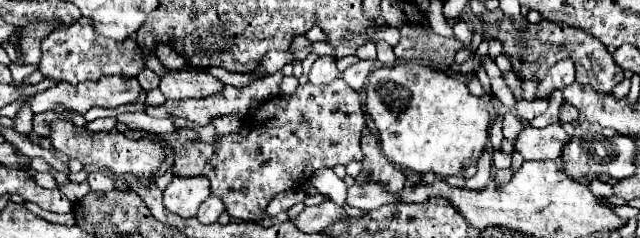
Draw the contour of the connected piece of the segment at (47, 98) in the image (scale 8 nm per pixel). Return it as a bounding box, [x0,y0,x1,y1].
[28,77,142,115]

